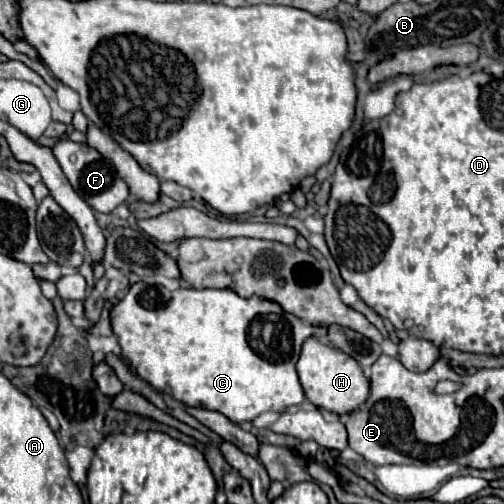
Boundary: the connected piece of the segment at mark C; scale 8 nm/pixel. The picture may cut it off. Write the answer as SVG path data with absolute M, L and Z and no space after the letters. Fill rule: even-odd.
M138 281L138 283L130 285L124 299L112 307L110 321L112 321L112 331L116 333L116 337L120 341L122 355L130 361L130 367L136 371L136 375L142 381L150 383L162 395L168 395L174 401L184 403L186 407L200 407L200 409L208 409L208 411L218 411L218 413L226 415L232 423L242 423L242 421L252 421L254 417L258 417L260 413L266 413L266 411L280 413L284 409L300 405L306 399L302 387L298 385L296 361L298 361L302 343L314 335L314 327L308 323L302 323L302 319L298 319L294 315L286 315L278 307L278 303L270 303L264 299L242 299L242 297L234 295L234 291L226 291L226 289L176 289L176 291L168 291L162 285L148 285L144 281Z

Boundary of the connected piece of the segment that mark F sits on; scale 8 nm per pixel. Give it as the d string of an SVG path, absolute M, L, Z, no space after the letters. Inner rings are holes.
M60 139L54 147L52 147L64 175L68 177L70 185L74 187L74 191L96 211L102 213L110 213L114 207L122 205L130 191L128 185L118 177L116 169L112 167L112 163L108 163L108 159L94 147L90 147L88 143L74 143L70 139Z

